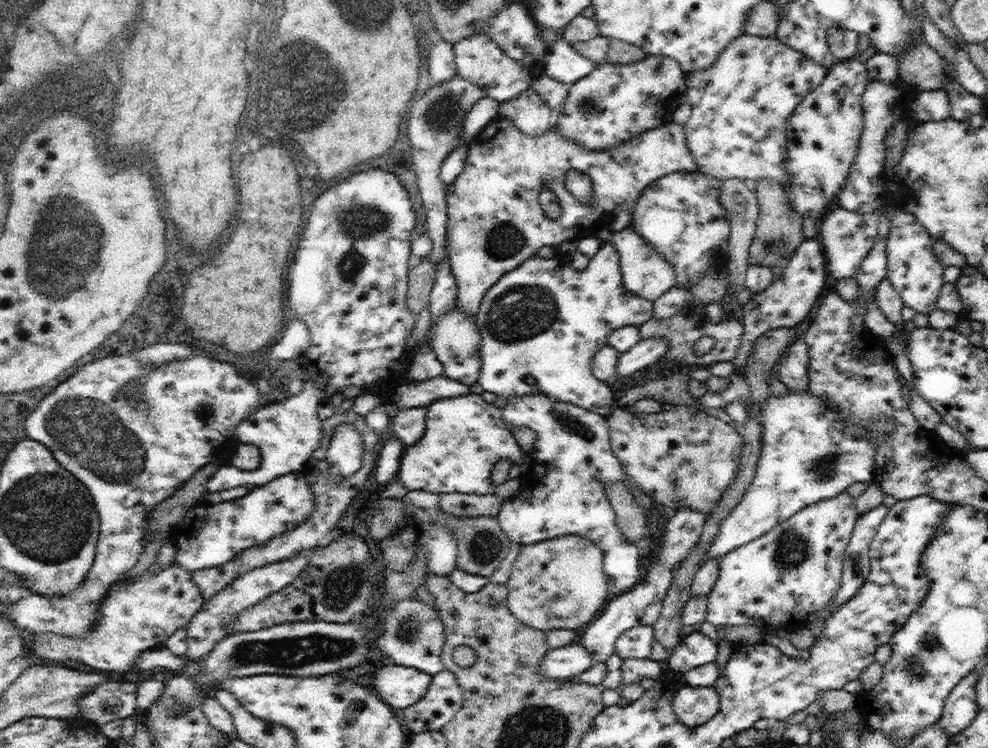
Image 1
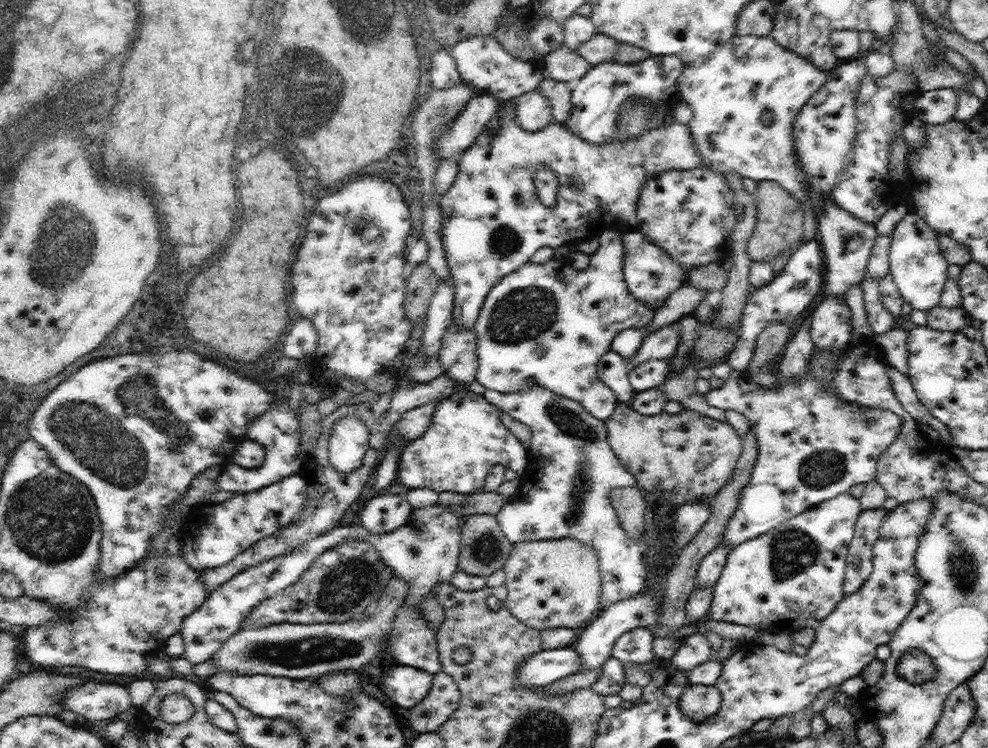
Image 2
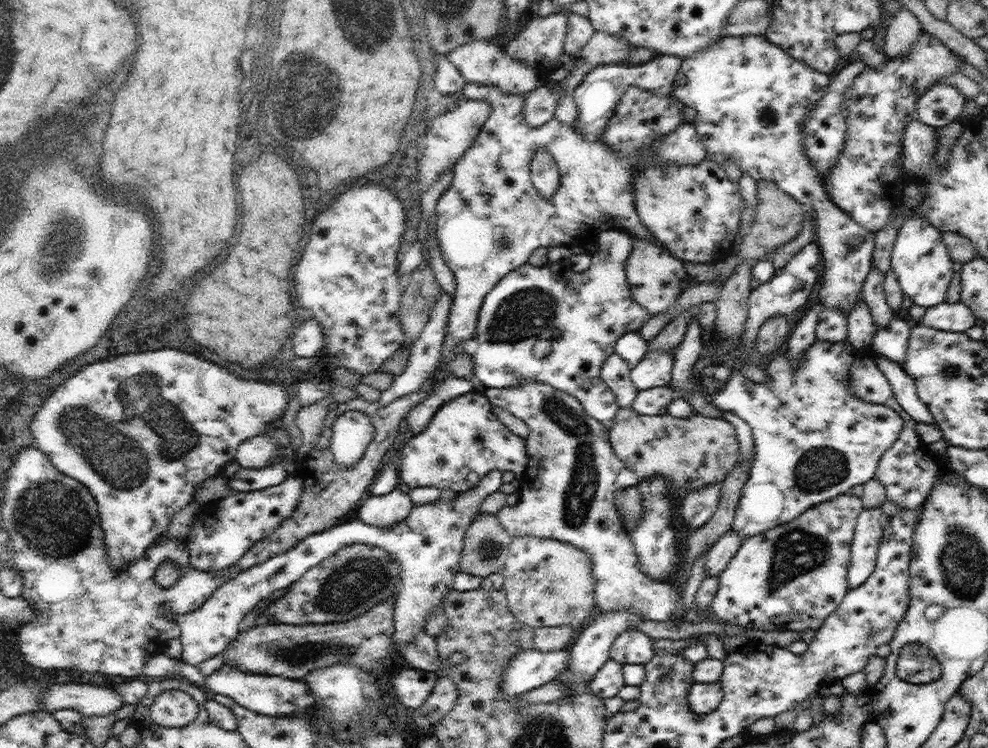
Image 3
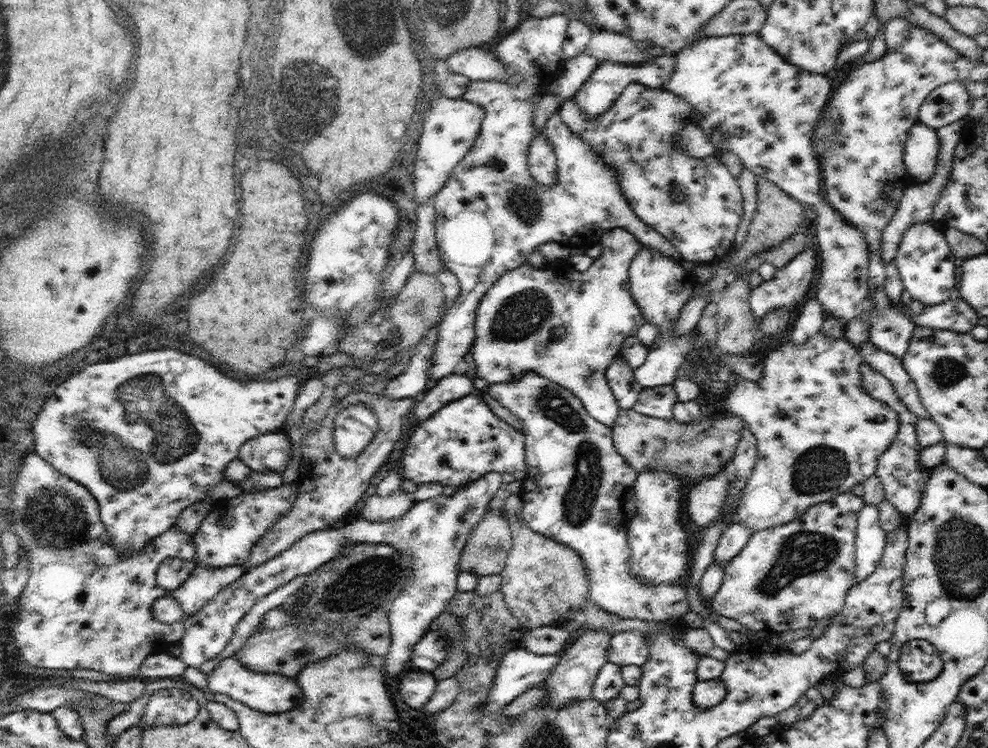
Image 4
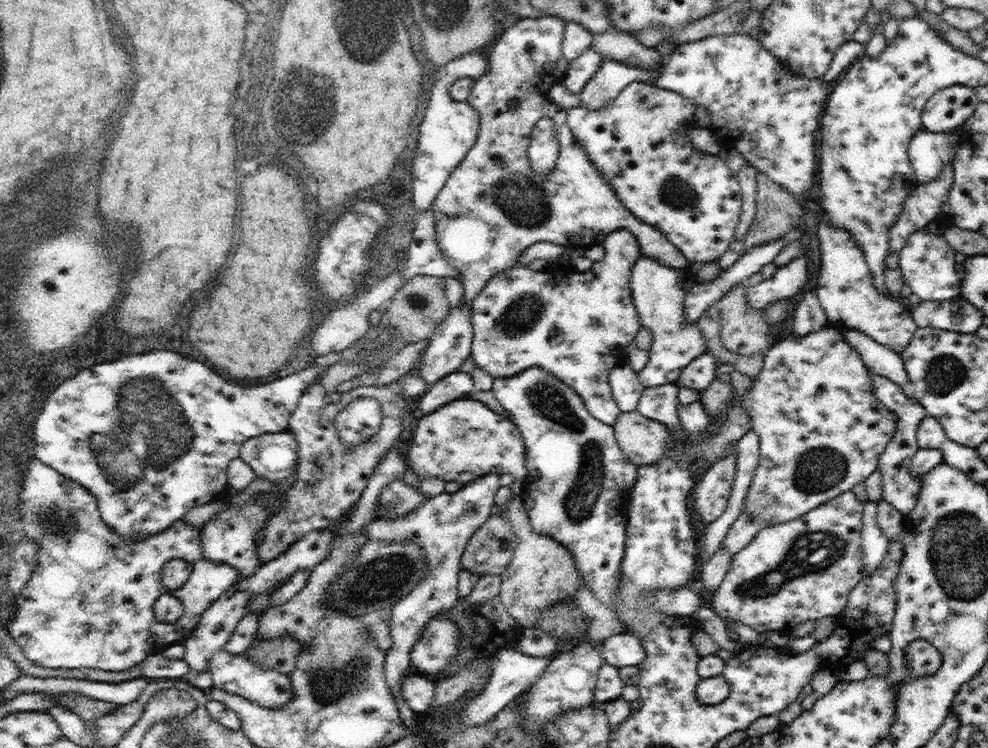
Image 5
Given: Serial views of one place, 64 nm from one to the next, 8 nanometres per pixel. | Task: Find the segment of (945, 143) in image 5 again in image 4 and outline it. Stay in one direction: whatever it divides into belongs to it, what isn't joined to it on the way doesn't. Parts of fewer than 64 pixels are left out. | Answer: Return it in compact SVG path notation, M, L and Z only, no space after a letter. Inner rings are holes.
M921 122L911 126L911 132L907 134L905 140L903 164L909 176L913 176L917 184L927 182L931 178L931 174L935 172L937 154L939 154L939 140L935 130Z

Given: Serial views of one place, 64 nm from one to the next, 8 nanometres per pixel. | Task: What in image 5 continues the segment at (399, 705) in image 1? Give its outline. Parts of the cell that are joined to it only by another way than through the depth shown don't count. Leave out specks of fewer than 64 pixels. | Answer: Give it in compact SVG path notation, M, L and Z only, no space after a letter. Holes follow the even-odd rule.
M415 674L415 676L405 676L401 682L401 696L405 704L415 712L421 714L425 712L435 696L435 688L429 676L425 674Z

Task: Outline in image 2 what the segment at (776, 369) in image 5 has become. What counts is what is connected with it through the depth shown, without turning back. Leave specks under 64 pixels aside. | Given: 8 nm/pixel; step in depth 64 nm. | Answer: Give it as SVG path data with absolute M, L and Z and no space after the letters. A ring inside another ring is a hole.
M815 348L811 356L807 376L799 382L787 382L777 366L771 368L779 380L777 388L755 384L745 370L731 370L721 388L703 394L709 406L739 412L751 424L759 452L751 480L741 490L737 508L725 524L723 546L735 548L819 502L849 494L853 484L873 482L879 454L891 446L901 430L901 418L891 410L855 406L835 394L833 378L841 356L815 352Z

